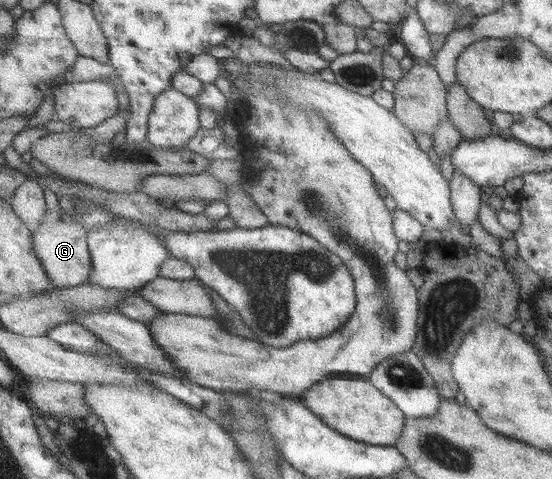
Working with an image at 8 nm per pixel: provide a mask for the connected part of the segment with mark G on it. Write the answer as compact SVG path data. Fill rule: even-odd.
M65 219L57 224L38 224L35 227L34 238L35 252L39 254L56 288L90 283L90 275L94 270L93 253L89 241L90 231L81 221Z

